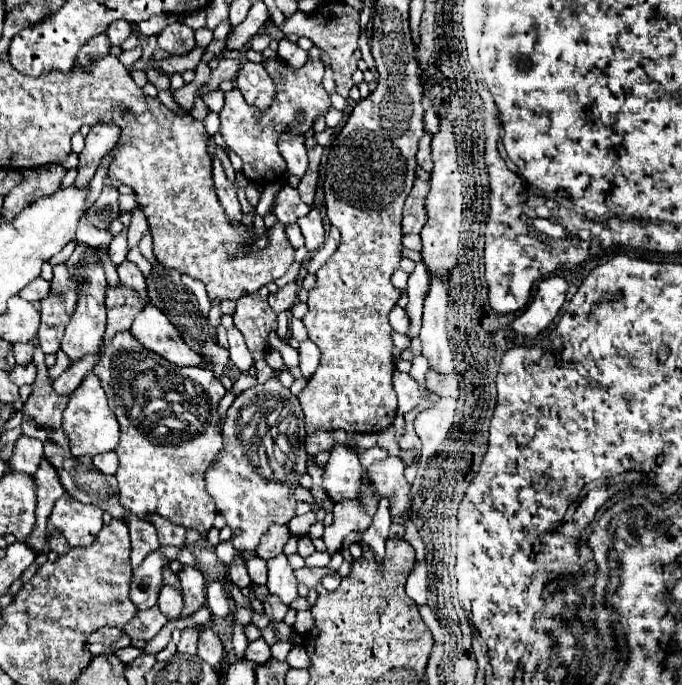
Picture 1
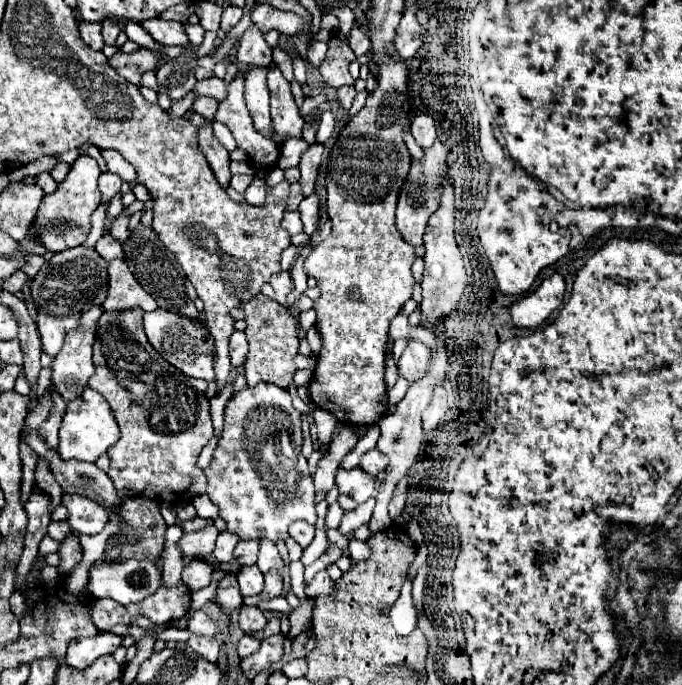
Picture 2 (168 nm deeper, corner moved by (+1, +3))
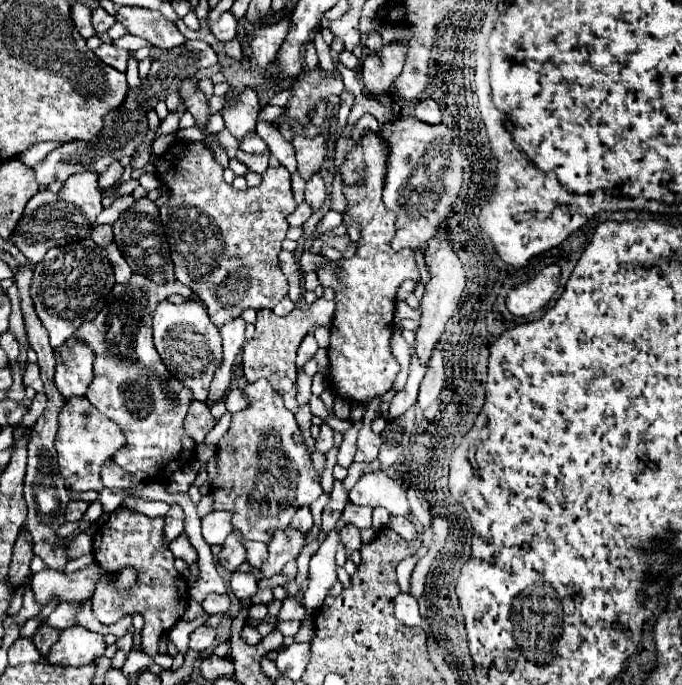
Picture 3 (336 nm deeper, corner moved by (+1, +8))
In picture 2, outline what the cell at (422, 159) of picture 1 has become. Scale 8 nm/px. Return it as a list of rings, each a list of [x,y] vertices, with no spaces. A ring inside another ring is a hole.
[[[417,114],[417,116],[413,118],[413,122],[411,122],[411,134],[413,134],[413,138],[417,140],[417,144],[419,144],[423,150],[427,150],[427,148],[433,144],[433,140],[437,138],[433,118],[427,116],[427,114]]]

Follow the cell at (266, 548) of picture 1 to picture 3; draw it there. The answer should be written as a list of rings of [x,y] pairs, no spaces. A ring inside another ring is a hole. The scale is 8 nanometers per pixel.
[[[233,531],[221,545],[221,551],[217,555],[217,563],[221,563],[227,571],[237,571],[241,563],[245,563],[245,549],[241,545],[241,533]]]

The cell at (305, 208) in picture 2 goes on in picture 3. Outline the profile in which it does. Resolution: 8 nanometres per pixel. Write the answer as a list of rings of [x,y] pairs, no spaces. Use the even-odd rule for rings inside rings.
[[[319,173],[311,175],[311,179],[307,179],[307,185],[305,185],[305,201],[313,207],[313,211],[323,205],[325,195],[327,195],[327,191],[325,191],[325,183],[323,183],[321,175]]]

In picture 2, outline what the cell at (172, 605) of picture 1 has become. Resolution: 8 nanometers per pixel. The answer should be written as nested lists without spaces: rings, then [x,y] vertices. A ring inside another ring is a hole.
[[[179,524],[169,526],[165,532],[165,548],[161,552],[163,558],[163,584],[173,588],[173,584],[181,584],[181,570],[183,570],[183,556],[177,548],[177,540],[183,536]]]

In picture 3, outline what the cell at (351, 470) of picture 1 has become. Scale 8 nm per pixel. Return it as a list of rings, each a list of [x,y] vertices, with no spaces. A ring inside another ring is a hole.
[[[373,471],[363,475],[357,485],[349,491],[349,501],[355,505],[367,507],[383,507],[391,515],[410,514],[409,503],[405,497],[405,489],[393,481],[385,471]]]

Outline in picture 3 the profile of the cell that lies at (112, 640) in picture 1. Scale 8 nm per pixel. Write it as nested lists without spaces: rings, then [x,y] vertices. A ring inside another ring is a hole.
[[[73,625],[61,631],[59,641],[53,645],[53,651],[45,655],[45,661],[59,667],[81,667],[89,665],[95,657],[103,655],[105,647],[107,645],[103,641],[103,635]]]

